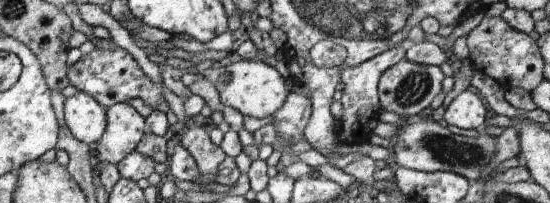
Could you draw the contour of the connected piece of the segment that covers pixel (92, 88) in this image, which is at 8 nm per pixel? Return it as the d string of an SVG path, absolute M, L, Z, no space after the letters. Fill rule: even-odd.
M96 46L94 51L83 55L75 64L68 67L67 76L71 85L77 87L79 91L90 93L100 105L107 109L114 107L115 104L129 102L133 98L137 100L141 98L153 109L164 101L164 86L152 81L143 72L139 62L131 56L131 52L125 52L121 47L108 50Z

